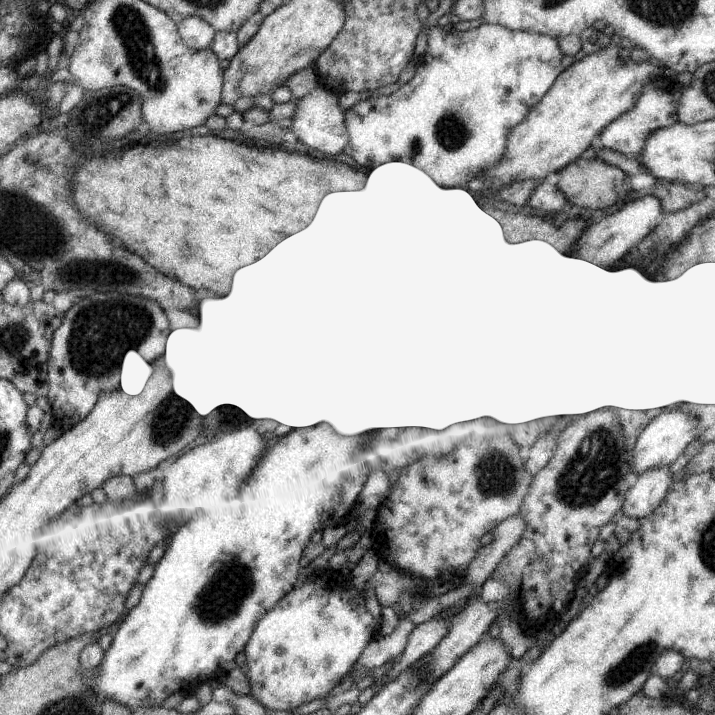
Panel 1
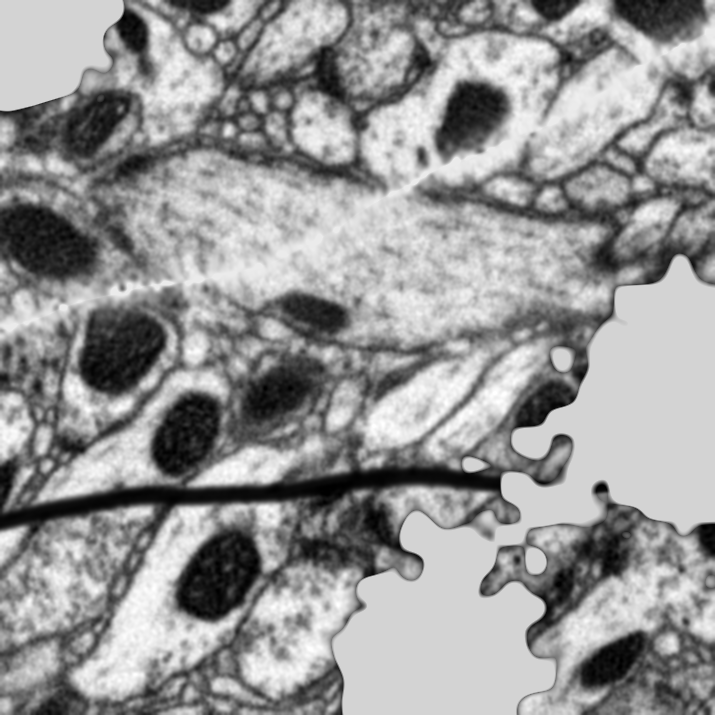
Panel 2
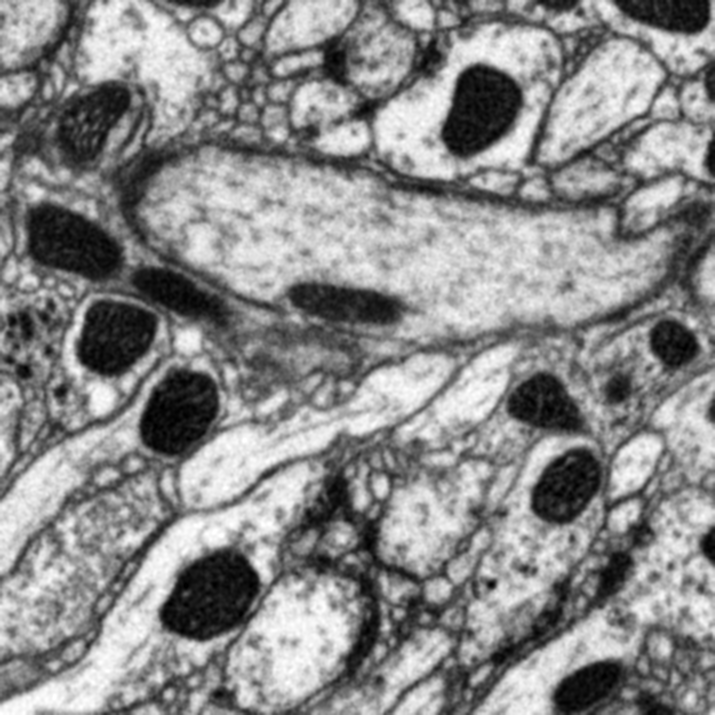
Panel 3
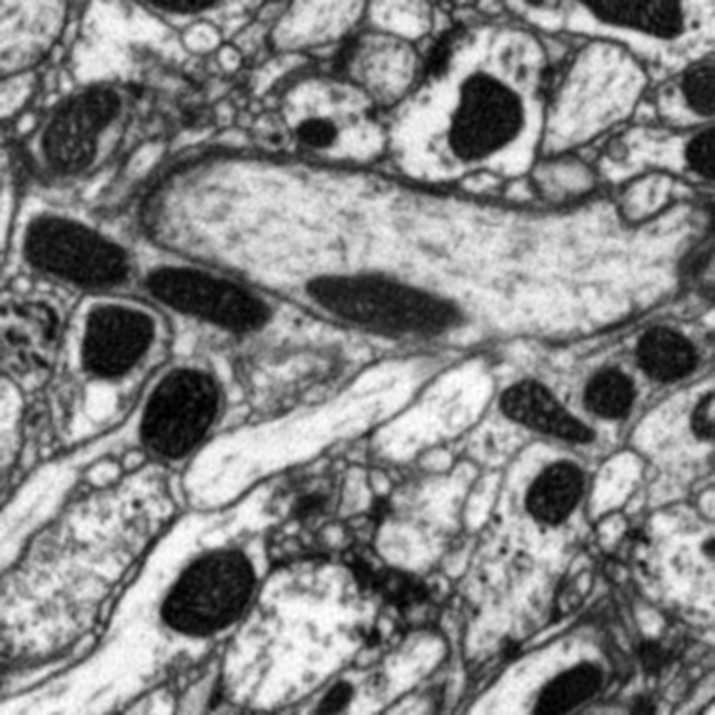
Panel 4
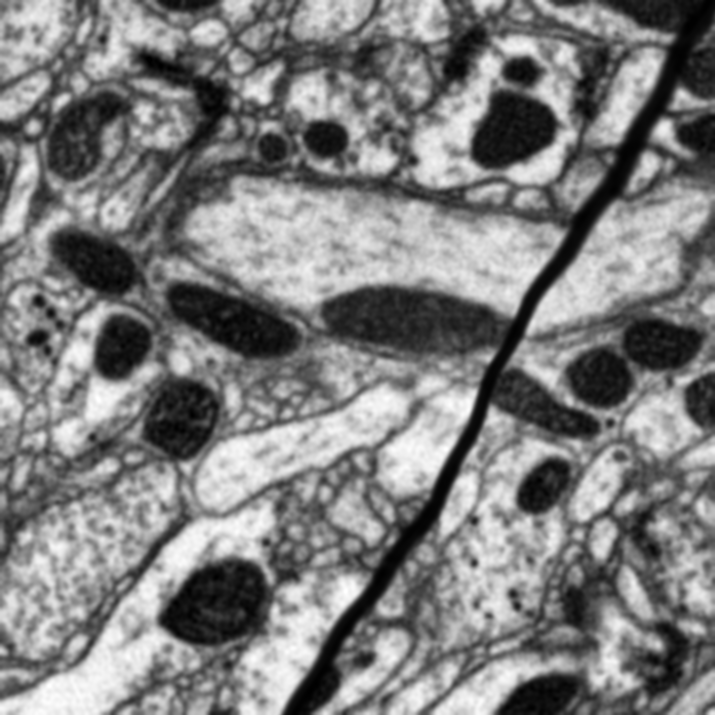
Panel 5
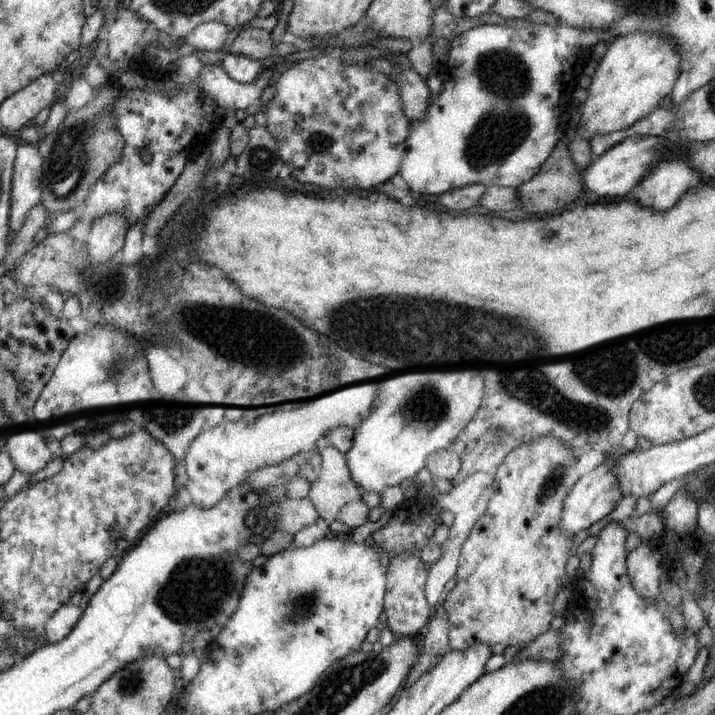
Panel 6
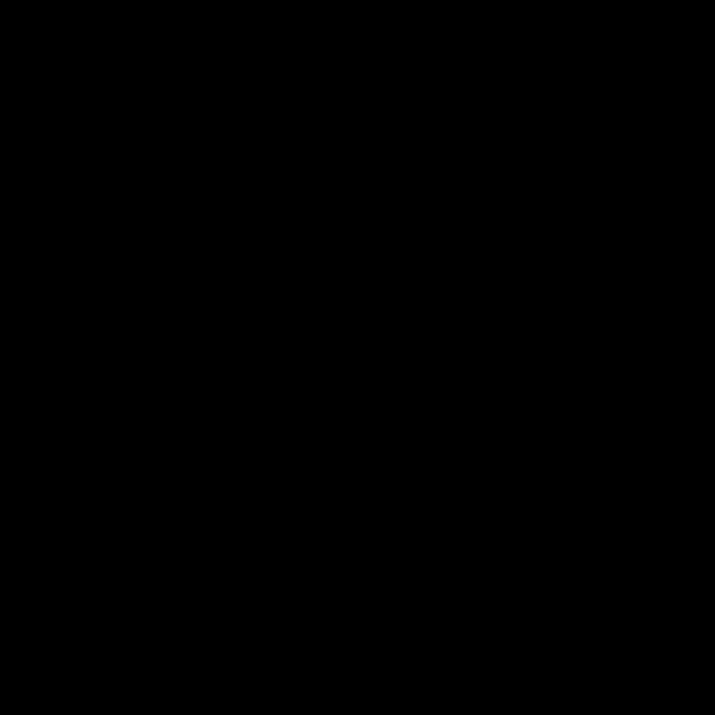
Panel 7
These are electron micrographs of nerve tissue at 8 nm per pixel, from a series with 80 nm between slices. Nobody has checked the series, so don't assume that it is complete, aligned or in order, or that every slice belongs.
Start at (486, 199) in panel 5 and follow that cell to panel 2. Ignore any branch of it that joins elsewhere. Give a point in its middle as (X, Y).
(513, 191)

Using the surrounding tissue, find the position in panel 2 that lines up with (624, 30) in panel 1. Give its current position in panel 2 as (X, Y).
(627, 37)

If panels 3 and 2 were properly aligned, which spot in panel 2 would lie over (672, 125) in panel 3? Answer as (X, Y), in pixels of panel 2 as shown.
(677, 131)

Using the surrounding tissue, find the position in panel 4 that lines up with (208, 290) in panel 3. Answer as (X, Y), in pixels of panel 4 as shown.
(214, 281)

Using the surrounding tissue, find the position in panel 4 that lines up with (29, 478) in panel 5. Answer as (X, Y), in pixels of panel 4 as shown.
(32, 475)

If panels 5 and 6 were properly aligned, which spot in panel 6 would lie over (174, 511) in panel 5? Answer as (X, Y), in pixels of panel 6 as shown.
(162, 493)

